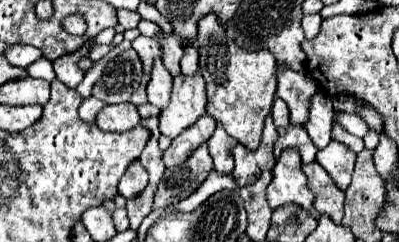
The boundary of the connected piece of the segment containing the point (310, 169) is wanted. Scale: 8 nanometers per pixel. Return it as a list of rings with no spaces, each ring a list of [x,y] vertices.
[[[317,163],[303,165],[303,173],[307,175],[307,185],[315,193],[315,209],[323,215],[329,215],[333,223],[341,223],[343,219],[343,201],[345,193],[339,191],[339,187],[329,179],[327,171]]]

